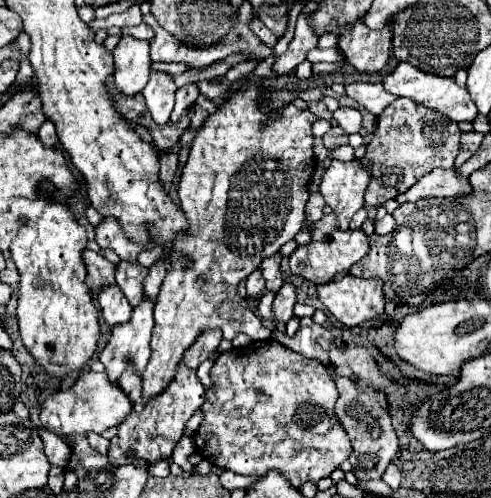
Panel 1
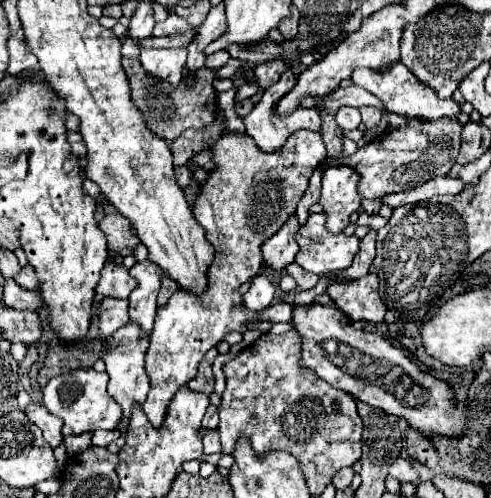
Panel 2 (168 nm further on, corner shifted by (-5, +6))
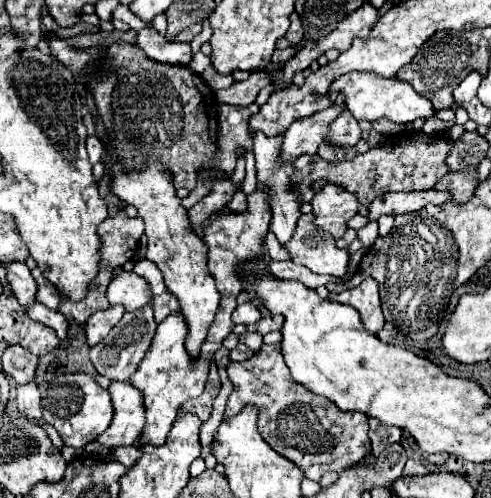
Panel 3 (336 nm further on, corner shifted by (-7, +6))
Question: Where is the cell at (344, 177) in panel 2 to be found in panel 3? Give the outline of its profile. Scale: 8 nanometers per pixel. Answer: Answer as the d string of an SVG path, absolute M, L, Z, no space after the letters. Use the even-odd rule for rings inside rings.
M324 183L310 201L314 213L314 225L328 231L334 239L340 239L346 231L346 221L358 213L356 195L342 185Z

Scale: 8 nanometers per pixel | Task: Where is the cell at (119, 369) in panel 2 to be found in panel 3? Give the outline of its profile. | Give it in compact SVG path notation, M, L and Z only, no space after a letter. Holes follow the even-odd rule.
M128 381L110 383L110 397L114 405L114 419L110 427L96 437L96 441L108 449L122 445L134 445L144 429L144 403L142 393Z

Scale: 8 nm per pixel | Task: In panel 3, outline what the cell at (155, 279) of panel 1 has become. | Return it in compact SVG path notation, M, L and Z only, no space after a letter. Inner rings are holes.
M164 291L160 297L154 299L154 319L158 323L162 323L170 313L176 313L178 311L178 301L172 293Z

